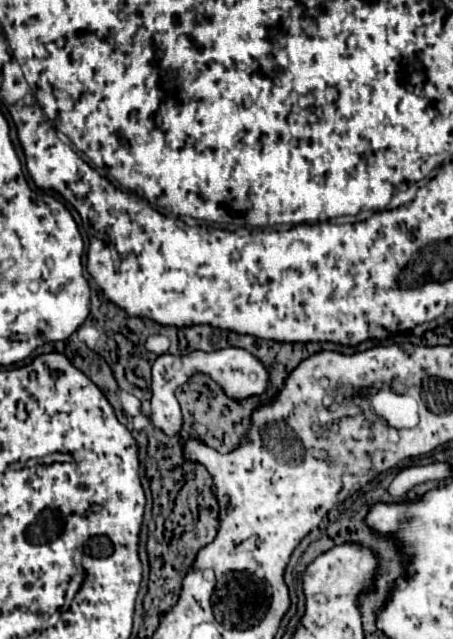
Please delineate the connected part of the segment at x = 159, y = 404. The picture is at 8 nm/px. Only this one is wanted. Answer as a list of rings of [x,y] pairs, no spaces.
[[[223,348],[223,350],[215,350],[215,352],[193,352],[193,354],[184,356],[163,354],[153,363],[151,420],[167,436],[179,434],[179,430],[183,426],[183,414],[181,414],[179,402],[173,392],[177,386],[185,384],[196,373],[209,375],[223,388],[223,392],[227,392],[227,396],[231,396],[231,400],[245,400],[251,396],[261,396],[269,386],[269,372],[267,372],[265,364],[243,348]]]

